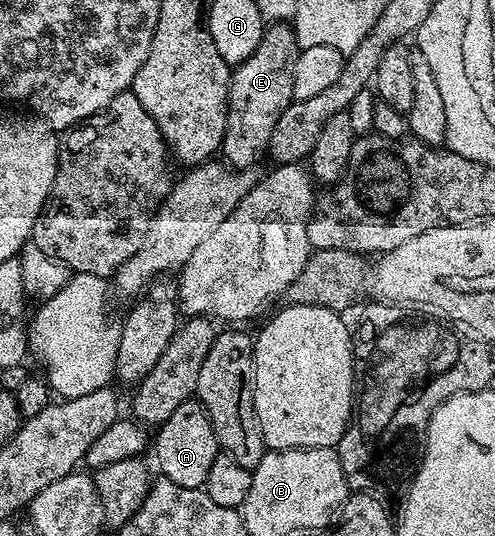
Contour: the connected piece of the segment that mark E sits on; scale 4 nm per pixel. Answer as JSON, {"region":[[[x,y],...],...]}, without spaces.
{"region":[[[272,24],[267,27],[254,52],[232,70],[232,79],[228,82],[228,115],[226,116],[226,132],[222,147],[222,158],[227,165],[241,171],[247,171],[267,151],[270,132],[274,132],[274,124],[278,124],[278,116],[286,112],[293,102],[292,77],[298,47],[293,27],[288,24]]]}

